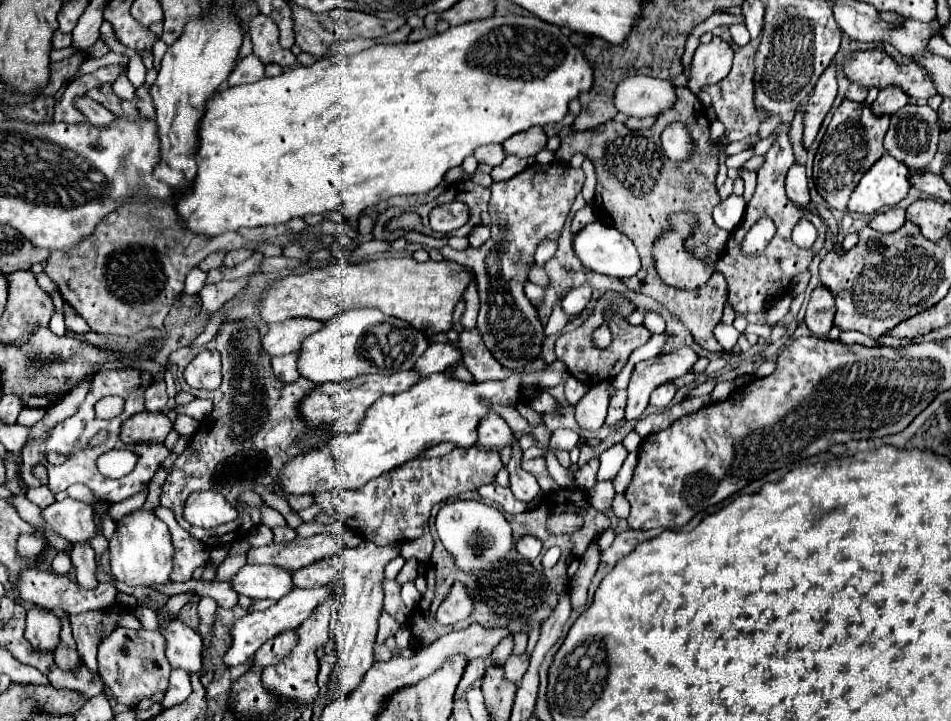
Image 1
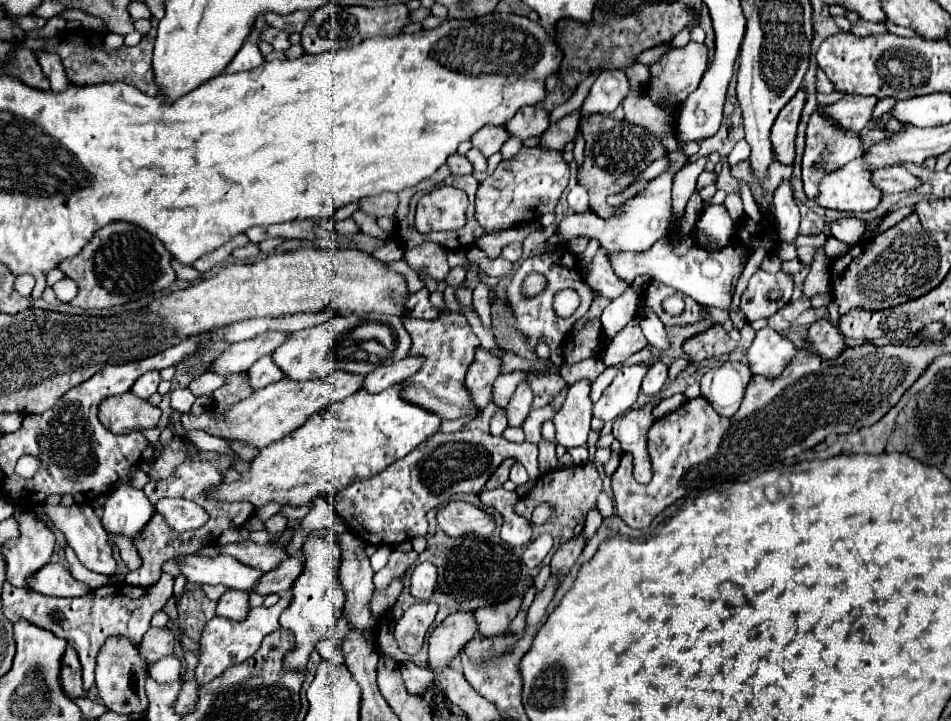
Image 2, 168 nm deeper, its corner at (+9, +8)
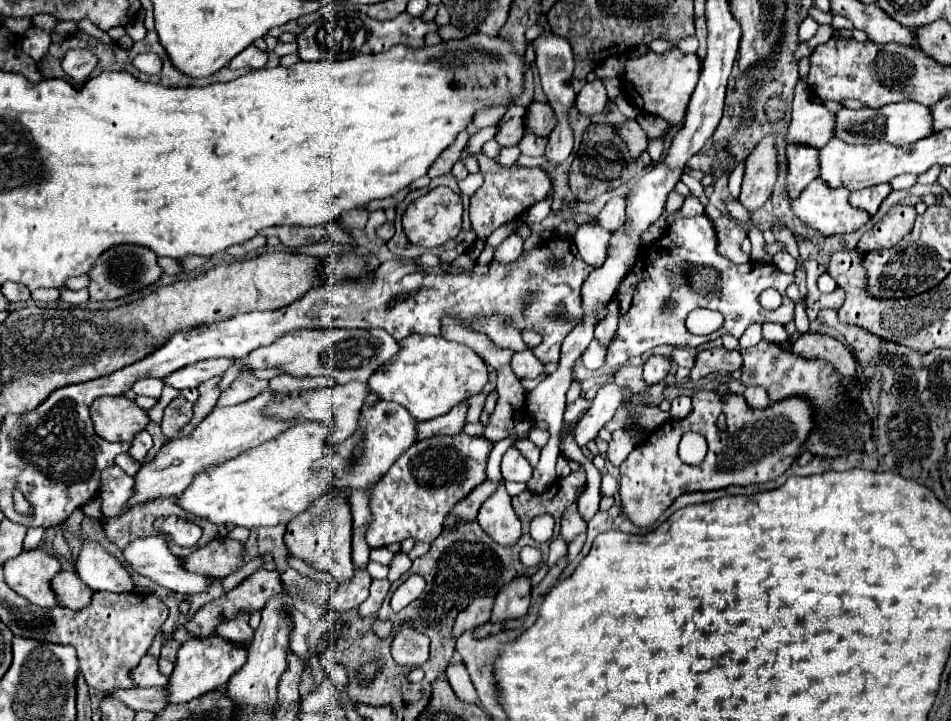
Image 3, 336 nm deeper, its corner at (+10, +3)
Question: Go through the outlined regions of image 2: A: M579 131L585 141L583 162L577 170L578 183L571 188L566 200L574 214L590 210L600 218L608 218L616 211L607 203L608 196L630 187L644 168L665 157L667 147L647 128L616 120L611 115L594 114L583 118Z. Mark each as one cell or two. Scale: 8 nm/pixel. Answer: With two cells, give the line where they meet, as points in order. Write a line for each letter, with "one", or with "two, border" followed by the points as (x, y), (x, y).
A: two, border (577, 184), (579, 183), (588, 194), (589, 209)

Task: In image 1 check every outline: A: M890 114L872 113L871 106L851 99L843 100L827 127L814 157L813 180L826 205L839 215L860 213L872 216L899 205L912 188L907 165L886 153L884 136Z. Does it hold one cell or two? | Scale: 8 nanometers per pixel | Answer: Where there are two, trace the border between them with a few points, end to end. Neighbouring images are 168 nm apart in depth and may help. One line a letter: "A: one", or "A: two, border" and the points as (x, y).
A: two, border (886, 153), (859, 179), (851, 191), (850, 197), (847, 200), (848, 211)

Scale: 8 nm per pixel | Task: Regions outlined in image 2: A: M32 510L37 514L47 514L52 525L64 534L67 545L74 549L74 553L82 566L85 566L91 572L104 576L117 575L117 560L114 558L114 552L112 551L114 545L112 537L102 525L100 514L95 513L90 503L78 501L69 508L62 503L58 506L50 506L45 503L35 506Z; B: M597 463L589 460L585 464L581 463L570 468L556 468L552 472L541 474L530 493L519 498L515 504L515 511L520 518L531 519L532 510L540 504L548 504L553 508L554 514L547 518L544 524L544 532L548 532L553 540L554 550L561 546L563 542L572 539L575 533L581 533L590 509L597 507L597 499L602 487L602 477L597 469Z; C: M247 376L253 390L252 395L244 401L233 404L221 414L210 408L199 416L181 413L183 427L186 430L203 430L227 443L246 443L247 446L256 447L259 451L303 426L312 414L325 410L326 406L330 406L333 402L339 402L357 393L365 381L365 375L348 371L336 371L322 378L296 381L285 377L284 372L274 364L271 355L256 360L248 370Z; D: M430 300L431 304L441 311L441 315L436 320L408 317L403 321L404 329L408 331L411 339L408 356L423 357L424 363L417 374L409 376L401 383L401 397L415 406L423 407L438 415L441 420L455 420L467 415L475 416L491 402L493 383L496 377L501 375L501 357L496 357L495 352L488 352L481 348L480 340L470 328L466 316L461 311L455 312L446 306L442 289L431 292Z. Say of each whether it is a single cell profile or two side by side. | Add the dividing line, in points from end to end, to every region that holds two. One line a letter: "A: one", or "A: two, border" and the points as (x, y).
A: one
B: one
C: two, border (284, 377), (268, 384), (253, 391)
D: two, border (480, 348), (474, 353), (464, 377), (465, 390), (472, 404), (480, 409)

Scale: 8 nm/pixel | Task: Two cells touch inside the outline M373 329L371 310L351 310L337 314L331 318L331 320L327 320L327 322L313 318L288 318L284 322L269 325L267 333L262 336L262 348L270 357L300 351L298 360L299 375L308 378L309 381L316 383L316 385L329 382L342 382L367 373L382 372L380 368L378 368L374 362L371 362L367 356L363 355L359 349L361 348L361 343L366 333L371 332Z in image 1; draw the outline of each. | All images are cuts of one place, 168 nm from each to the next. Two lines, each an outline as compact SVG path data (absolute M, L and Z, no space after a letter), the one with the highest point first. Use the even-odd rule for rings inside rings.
M351 310L327 320L321 330L303 340L298 360L299 375L316 385L351 380L367 373L382 372L374 362L361 353L361 343L367 332L374 329L371 310Z
M288 318L284 322L277 322L274 325L269 325L269 329L264 336L262 336L262 348L270 357L279 356L282 354L289 354L291 352L300 351L300 346L303 340L314 332L321 330L325 322L313 318Z

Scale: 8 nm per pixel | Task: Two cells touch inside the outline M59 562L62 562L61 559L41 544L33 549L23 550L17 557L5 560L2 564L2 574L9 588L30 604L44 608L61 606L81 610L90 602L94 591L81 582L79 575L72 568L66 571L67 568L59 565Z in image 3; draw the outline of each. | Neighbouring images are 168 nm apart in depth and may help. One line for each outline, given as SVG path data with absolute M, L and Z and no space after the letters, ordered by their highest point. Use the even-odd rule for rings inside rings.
M42 544L2 564L2 574L9 588L38 607L51 608L58 606L56 596L52 591L51 579L64 565L54 553L48 551Z
M72 568L59 570L51 579L52 591L56 596L58 606L81 610L90 602L94 591L81 582Z

